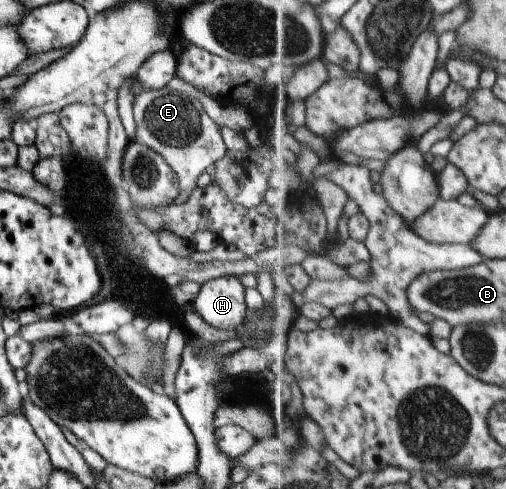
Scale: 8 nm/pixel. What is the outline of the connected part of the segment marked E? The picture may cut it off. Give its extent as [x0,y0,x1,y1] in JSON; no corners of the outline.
[132,87,226,194]

